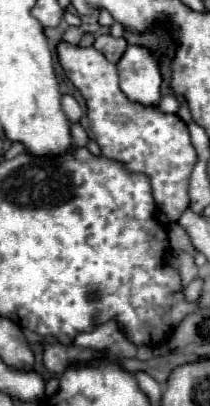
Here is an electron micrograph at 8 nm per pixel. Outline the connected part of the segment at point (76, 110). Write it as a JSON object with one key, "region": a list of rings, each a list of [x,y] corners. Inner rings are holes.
{"region":[[[63,95],[63,97],[61,97],[61,105],[63,105],[63,113],[65,113],[65,117],[67,117],[69,121],[75,123],[75,121],[81,119],[83,111],[81,111],[79,103],[77,103],[71,95]]]}

